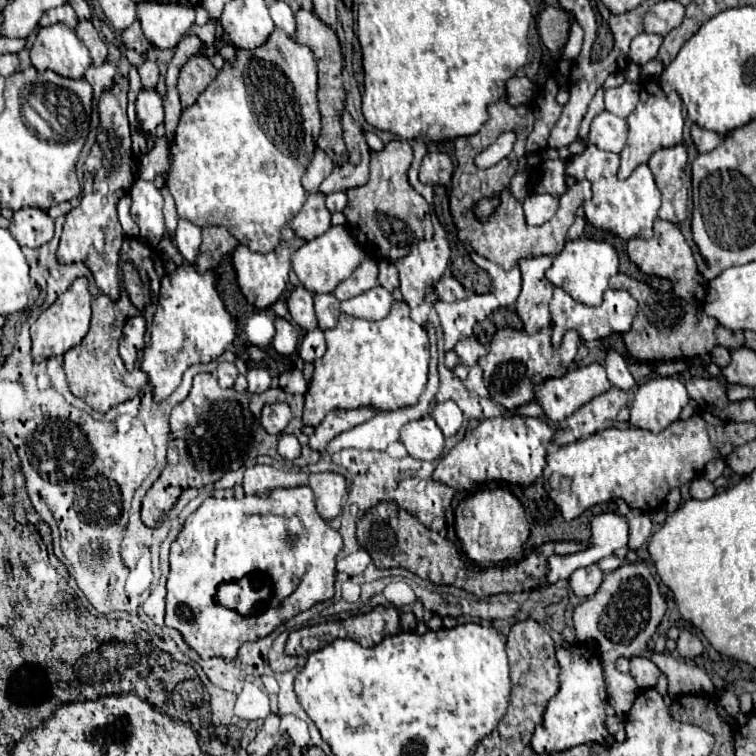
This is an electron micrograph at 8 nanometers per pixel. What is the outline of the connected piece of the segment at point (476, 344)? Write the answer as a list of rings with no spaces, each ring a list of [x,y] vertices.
[[[466,337],[466,339],[458,341],[456,347],[454,347],[454,351],[456,351],[460,363],[468,365],[468,367],[472,367],[474,363],[478,363],[478,359],[488,353],[486,347],[476,337]]]

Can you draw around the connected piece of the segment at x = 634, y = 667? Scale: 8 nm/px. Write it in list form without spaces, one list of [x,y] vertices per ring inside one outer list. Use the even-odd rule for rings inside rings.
[[[632,657],[630,659],[630,675],[634,677],[634,681],[638,683],[640,689],[648,689],[654,687],[658,677],[660,677],[660,669],[644,657]]]

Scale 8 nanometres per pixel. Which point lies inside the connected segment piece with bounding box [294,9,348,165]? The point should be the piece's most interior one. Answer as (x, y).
(310, 30)

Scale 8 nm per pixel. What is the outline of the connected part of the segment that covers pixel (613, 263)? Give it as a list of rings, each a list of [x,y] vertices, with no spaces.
[[[580,237],[574,241],[566,241],[564,249],[554,257],[552,267],[546,271],[546,277],[552,285],[562,287],[570,297],[584,305],[600,305],[602,295],[608,289],[608,279],[618,273],[618,255],[616,249],[606,241],[594,241],[588,237]]]

